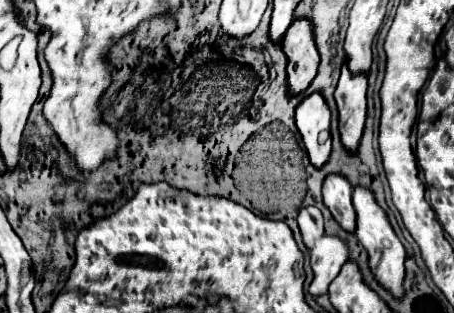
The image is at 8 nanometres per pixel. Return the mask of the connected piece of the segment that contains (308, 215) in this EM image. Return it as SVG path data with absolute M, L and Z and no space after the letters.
M302 207L300 215L298 215L298 227L300 227L300 233L302 233L304 245L310 243L310 233L316 233L316 235L324 233L322 213L316 207Z

